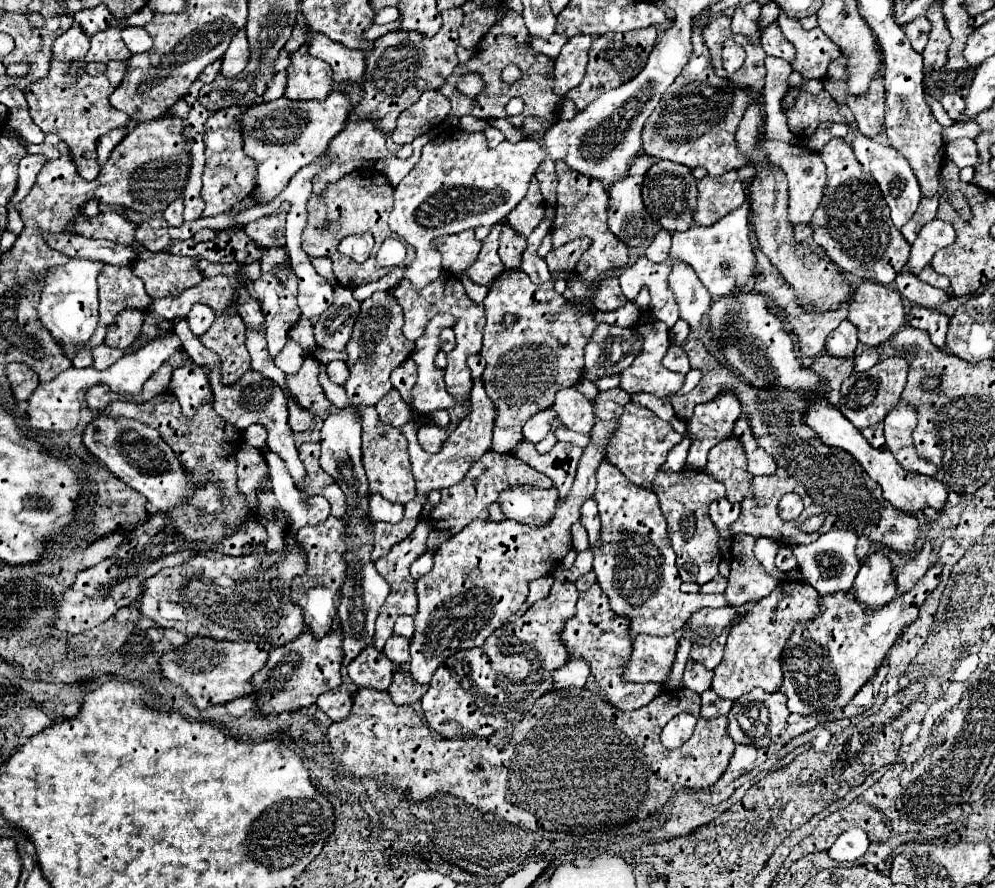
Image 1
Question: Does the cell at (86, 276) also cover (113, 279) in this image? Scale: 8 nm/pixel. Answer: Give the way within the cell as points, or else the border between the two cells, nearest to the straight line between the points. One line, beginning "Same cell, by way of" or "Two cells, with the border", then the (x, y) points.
Two cells, with the border (87, 344), (98, 325), (99, 300), (97, 279), (101, 273), (104, 273), (106, 264)

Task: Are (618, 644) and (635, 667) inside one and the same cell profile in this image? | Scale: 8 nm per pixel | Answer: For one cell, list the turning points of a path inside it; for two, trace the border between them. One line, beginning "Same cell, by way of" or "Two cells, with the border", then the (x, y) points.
Two cells, with the border (632, 641), (631, 656), (627, 659), (627, 662), (624, 662), (620, 670), (622, 680), (631, 683), (653, 682), (665, 687)

